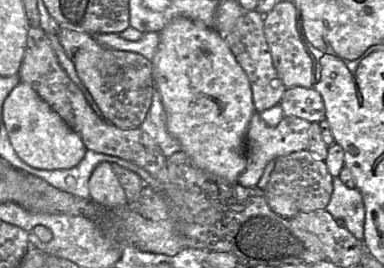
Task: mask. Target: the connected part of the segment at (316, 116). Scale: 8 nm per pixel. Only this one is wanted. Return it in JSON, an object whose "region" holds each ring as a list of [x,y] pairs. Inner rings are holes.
{"region":[[[313,87],[286,88],[279,105],[284,116],[299,117],[310,123],[319,122],[325,118],[323,99]]]}

